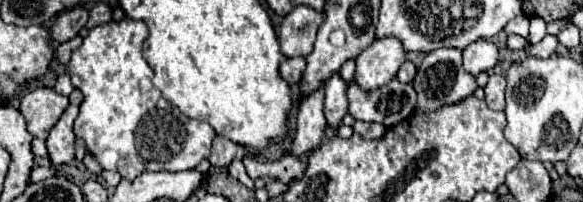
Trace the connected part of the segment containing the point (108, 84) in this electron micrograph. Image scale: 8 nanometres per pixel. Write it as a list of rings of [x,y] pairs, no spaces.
[[[124,18],[120,22],[108,22],[104,26],[96,26],[82,40],[82,46],[72,52],[72,60],[66,66],[74,88],[84,94],[80,104],[80,114],[74,120],[74,134],[86,142],[86,150],[96,158],[96,162],[104,170],[120,172],[122,178],[134,180],[144,170],[160,172],[180,172],[196,168],[204,158],[210,156],[210,144],[216,136],[214,128],[204,120],[192,120],[184,116],[178,108],[166,102],[152,86],[152,68],[142,56],[142,44],[148,38],[148,28],[142,20]]]

